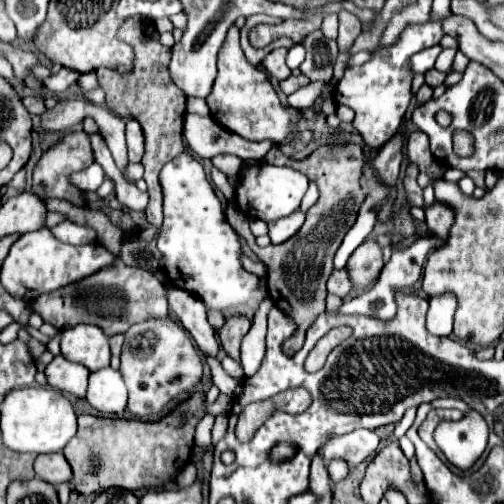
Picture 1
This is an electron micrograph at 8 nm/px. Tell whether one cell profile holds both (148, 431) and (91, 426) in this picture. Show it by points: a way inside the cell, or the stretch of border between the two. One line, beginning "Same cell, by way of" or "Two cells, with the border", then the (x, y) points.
Same cell, by way of (120, 431)

